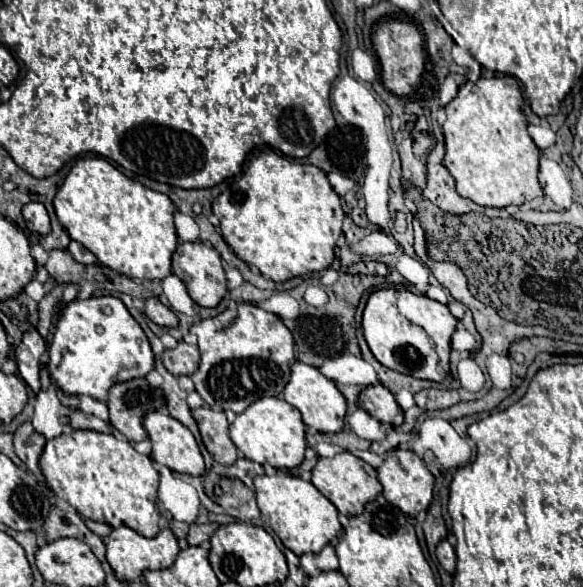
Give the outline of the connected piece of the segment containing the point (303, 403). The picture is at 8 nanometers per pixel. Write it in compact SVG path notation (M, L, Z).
M295 360L291 364L291 380L285 386L285 400L295 406L301 416L303 422L319 432L341 432L345 426L345 414L347 414L347 400L343 398L343 394L339 392L339 388L335 386L333 380L329 380L327 376L323 376L319 372L319 368L309 366L301 360Z

